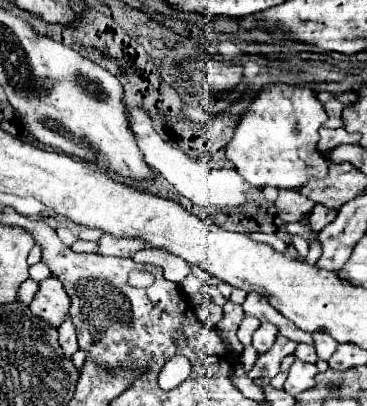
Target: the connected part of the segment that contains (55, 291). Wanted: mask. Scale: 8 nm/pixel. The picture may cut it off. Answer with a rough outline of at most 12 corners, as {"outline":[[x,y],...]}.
{"outline":[[61,280],[39,282],[29,308],[59,328],[71,300]]}

